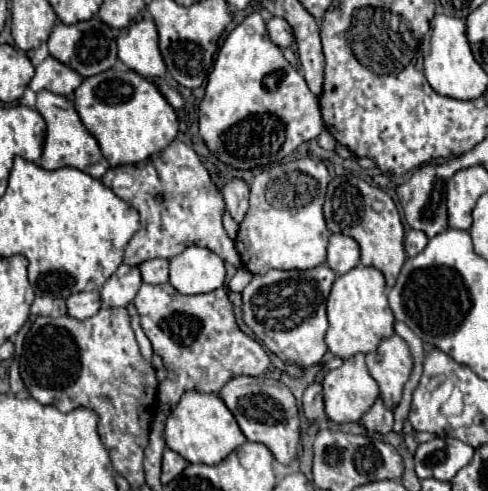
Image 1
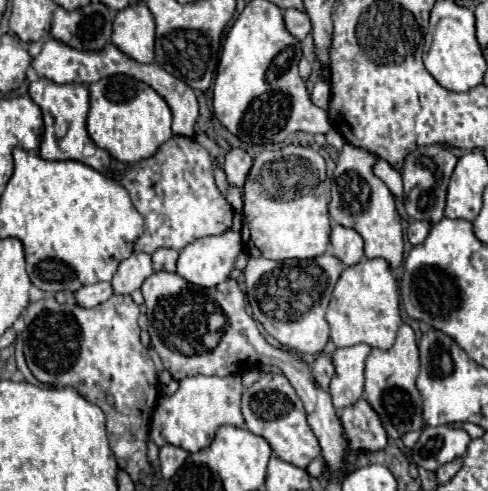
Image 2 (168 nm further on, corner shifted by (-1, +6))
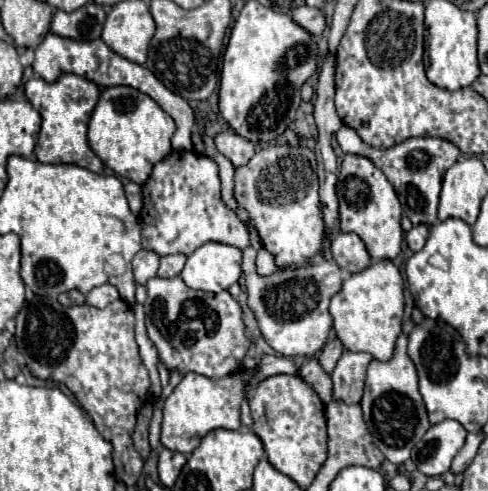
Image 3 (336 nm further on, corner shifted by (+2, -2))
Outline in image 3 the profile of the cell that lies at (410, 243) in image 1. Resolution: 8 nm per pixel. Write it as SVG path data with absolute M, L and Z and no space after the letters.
M419 224L419 226L413 226L405 234L405 240L407 240L407 244L409 244L409 248L413 252L419 252L425 246L425 242L427 242L427 234L429 234L429 228L425 224Z

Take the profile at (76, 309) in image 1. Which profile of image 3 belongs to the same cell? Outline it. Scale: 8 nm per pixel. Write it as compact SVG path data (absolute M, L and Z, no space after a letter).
M103 284L103 286L97 286L93 288L89 294L87 294L87 304L95 306L95 308L105 308L107 304L111 304L113 300L119 298L119 292L113 284Z

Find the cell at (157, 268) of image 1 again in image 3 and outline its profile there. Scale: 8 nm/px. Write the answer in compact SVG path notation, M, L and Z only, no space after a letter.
M171 254L171 256L163 256L161 258L161 266L159 266L159 276L161 278L173 278L177 274L181 274L183 266L185 266L187 256L185 254Z

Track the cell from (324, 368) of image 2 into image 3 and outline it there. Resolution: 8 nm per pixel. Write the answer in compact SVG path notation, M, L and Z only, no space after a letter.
M331 338L331 340L325 344L325 348L321 350L319 362L321 362L321 366L323 366L329 374L333 372L335 364L337 364L337 360L339 360L339 356L341 356L341 352L343 352L343 344L341 344L339 338Z

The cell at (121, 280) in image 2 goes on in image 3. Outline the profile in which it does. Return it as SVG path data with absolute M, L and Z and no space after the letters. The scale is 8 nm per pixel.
M139 250L133 258L133 274L135 274L135 282L137 284L145 284L149 278L157 276L157 268L159 268L159 254L151 252L151 250Z

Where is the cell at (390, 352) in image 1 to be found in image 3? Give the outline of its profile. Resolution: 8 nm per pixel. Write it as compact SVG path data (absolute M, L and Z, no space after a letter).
M401 334L395 344L395 354L389 362L373 360L367 368L365 394L361 398L363 418L373 436L373 444L383 452L383 456L393 464L403 464L409 460L413 446L423 438L431 426L427 420L427 410L417 386L417 370L407 356L407 336Z

